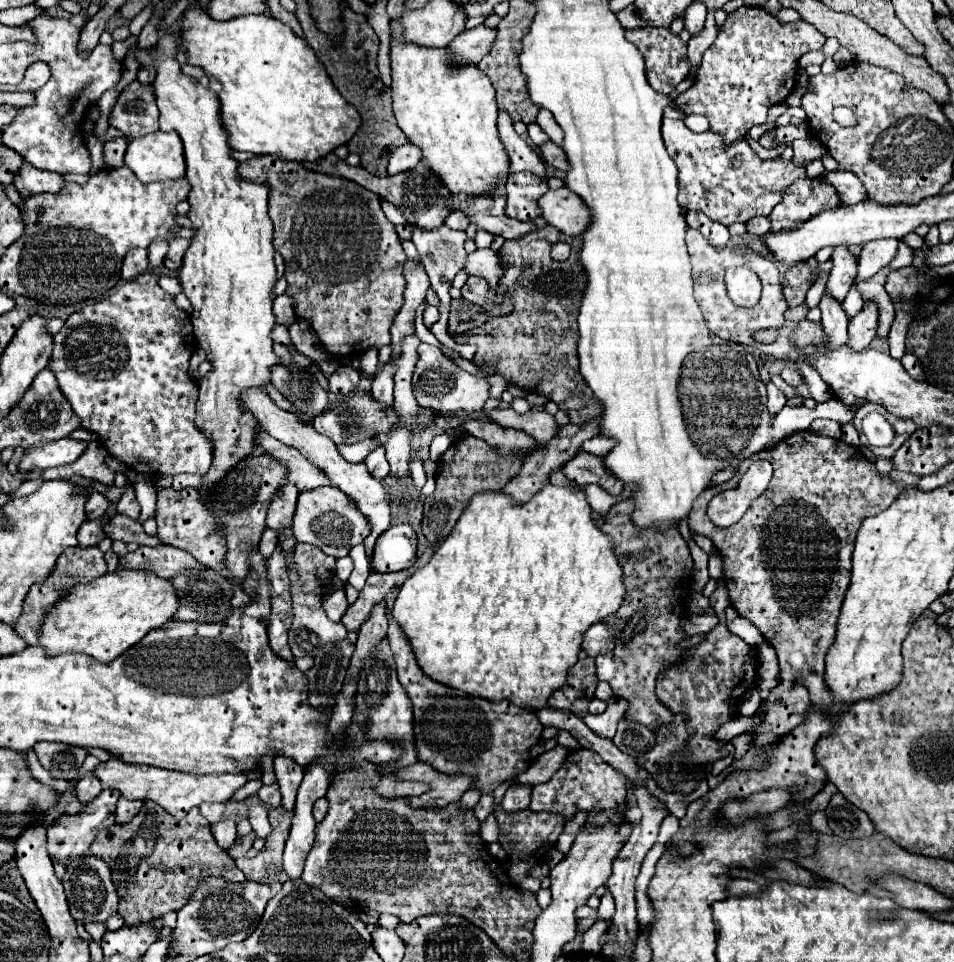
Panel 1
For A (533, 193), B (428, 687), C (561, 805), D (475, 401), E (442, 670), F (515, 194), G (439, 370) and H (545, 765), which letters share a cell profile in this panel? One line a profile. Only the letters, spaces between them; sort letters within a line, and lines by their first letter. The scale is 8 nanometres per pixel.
A F
B
C
D G
E
H

